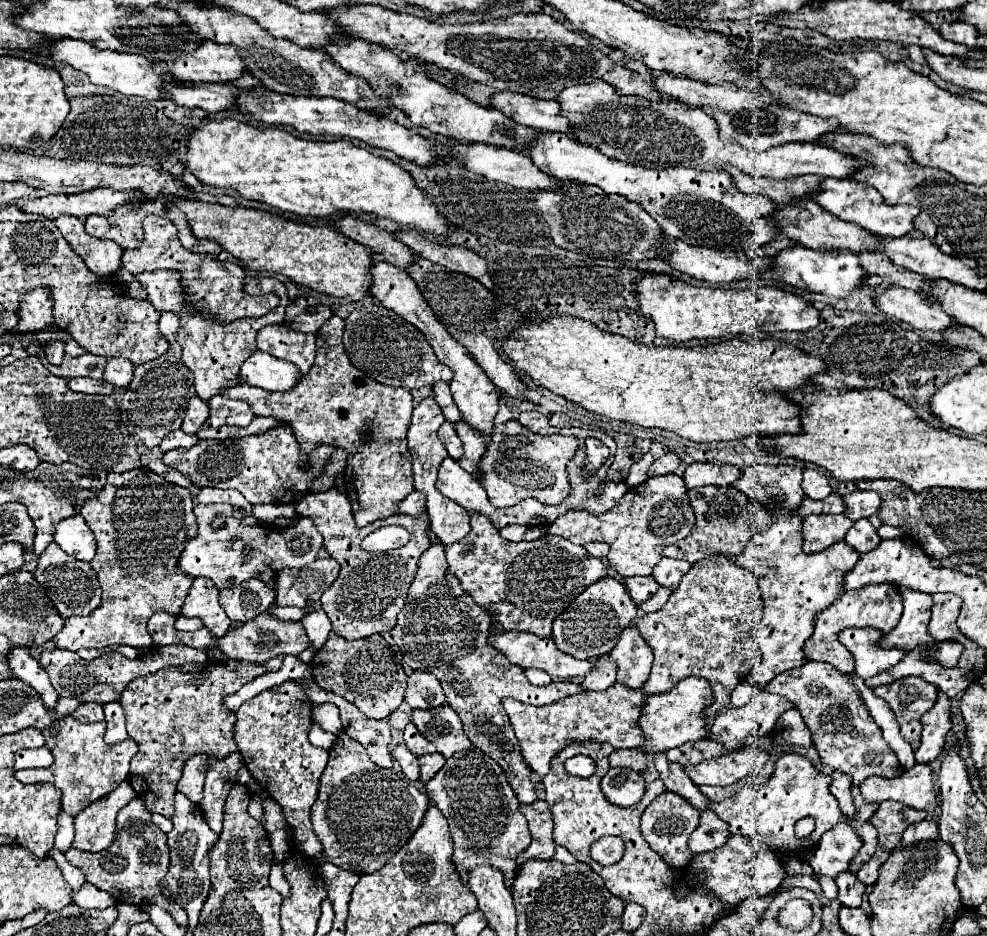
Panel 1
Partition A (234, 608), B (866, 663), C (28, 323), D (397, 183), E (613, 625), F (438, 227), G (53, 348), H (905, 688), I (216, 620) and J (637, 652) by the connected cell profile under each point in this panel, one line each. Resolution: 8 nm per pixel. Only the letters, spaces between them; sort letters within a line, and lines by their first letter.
A
B
C
D F
E
G
H
I
J

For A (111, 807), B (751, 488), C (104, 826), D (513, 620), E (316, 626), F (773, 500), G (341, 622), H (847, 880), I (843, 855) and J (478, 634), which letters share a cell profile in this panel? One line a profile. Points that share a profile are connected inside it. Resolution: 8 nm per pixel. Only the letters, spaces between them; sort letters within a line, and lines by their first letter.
A C
B F
D
E
G
H
I
J

